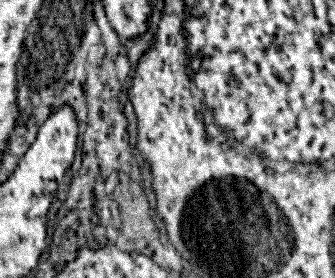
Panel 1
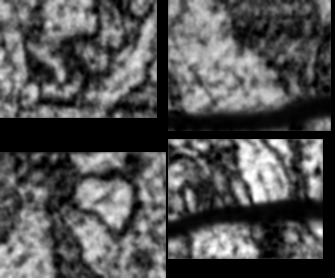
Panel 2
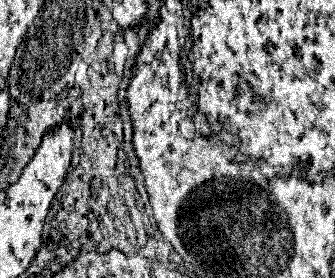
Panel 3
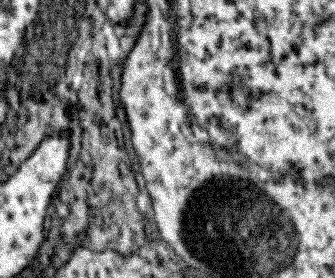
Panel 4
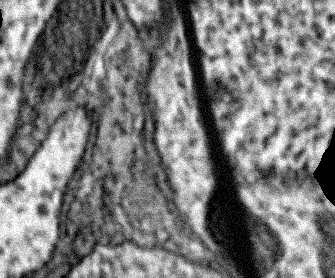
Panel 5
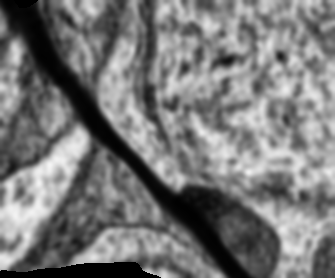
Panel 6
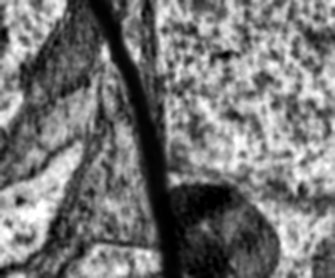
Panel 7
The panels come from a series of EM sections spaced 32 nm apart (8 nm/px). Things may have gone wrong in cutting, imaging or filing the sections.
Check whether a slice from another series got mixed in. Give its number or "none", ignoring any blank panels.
2

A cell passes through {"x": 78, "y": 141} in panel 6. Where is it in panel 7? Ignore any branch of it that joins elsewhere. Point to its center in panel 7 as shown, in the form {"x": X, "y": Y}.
{"x": 19, "y": 217}

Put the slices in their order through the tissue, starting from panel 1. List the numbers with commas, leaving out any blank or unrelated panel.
1, 5, 3, 4, 6, 7

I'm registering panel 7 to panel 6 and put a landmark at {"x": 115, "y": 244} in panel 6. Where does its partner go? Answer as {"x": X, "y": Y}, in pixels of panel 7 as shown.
{"x": 106, "y": 262}

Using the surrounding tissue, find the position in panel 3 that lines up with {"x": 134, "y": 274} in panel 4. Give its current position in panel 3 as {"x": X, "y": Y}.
{"x": 137, "y": 274}

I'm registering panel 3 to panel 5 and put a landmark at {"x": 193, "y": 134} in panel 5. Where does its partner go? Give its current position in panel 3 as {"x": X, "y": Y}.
{"x": 171, "y": 139}

